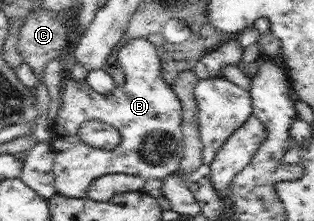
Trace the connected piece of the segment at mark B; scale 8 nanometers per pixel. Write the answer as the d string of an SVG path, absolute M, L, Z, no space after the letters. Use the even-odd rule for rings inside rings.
M132 38L121 43L118 64L124 71L124 85L114 87L111 94L97 94L86 80L76 81L67 72L64 95L55 122L51 125L51 147L54 151L54 184L58 195L82 198L90 183L110 173L138 175L144 180L164 180L176 173L183 155L182 110L172 85L162 76L162 62L155 46L146 39ZM100 120L120 132L120 143L114 149L88 145L80 139L80 123Z

